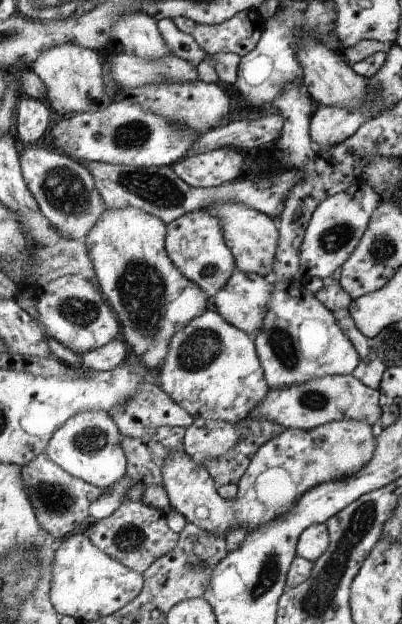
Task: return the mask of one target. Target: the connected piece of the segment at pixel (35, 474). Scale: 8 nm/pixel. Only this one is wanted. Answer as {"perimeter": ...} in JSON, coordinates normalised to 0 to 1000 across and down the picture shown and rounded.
{"perimeter":[[[117,726],[100,728],[70,745],[55,747],[60,774],[75,790],[80,809],[104,845],[144,867],[164,857],[174,857],[216,835],[226,825],[229,806],[244,803],[264,782],[239,780],[206,768],[169,758],[157,748],[134,742]]]}

